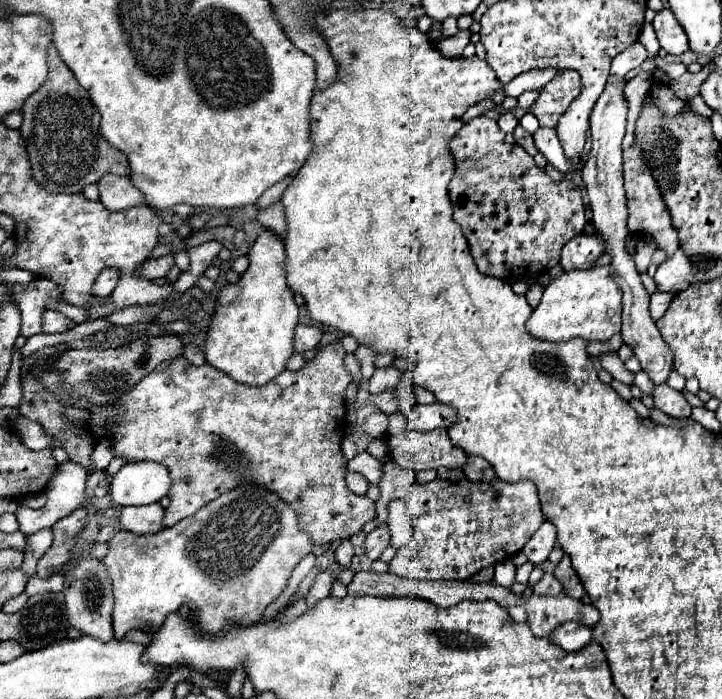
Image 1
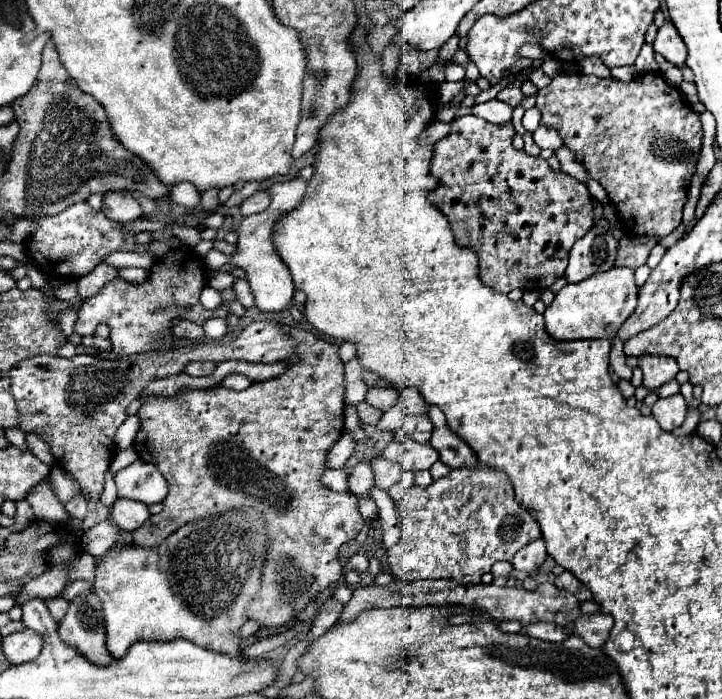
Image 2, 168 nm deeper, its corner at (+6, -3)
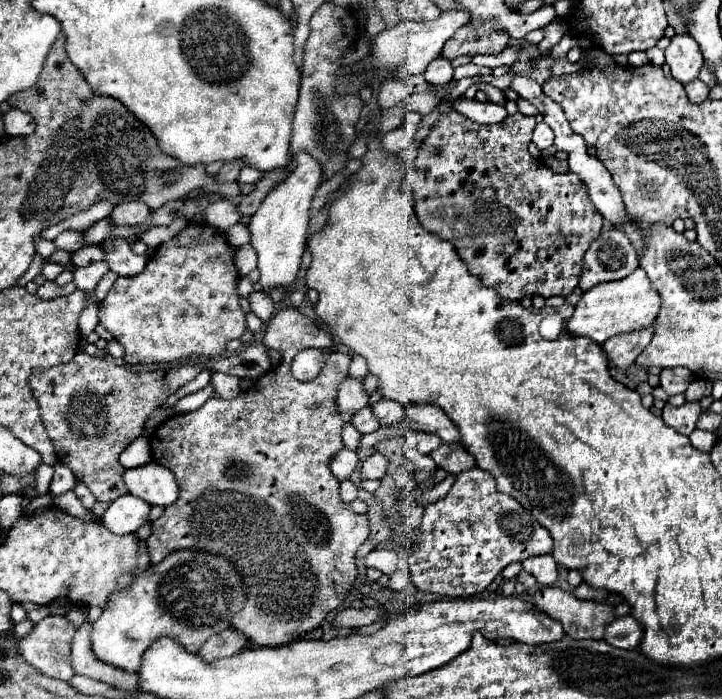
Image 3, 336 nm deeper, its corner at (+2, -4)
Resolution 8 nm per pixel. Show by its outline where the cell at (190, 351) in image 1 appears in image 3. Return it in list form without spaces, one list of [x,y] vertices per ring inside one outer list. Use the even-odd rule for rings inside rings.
[[[214,371],[212,373],[212,385],[216,389],[216,393],[222,397],[222,399],[234,399],[240,395],[240,379],[234,377],[234,375],[226,375],[226,373],[218,373]]]

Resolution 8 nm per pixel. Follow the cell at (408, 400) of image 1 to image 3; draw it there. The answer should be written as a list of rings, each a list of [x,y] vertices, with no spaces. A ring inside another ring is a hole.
[[[426,405],[426,407],[406,407],[406,415],[404,415],[406,425],[402,427],[411,427],[414,430],[438,435],[444,445],[460,445],[462,447],[462,437],[458,433],[458,427],[452,423],[452,419],[434,405]]]

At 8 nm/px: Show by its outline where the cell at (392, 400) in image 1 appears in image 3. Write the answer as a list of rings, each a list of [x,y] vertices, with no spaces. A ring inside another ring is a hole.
[[[364,407],[362,411],[358,411],[358,413],[352,417],[350,423],[352,423],[360,433],[372,433],[372,431],[376,431],[376,429],[380,427],[380,423],[374,419],[370,407]]]

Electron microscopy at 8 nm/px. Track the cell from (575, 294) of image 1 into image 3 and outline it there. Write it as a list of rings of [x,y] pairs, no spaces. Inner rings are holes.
[[[638,267],[630,277],[620,279],[618,283],[600,283],[598,287],[592,287],[590,291],[582,293],[582,299],[576,305],[572,319],[566,323],[566,329],[572,335],[588,337],[596,343],[604,343],[612,335],[650,327],[658,317],[660,305],[662,299],[658,291],[652,287],[648,275]]]

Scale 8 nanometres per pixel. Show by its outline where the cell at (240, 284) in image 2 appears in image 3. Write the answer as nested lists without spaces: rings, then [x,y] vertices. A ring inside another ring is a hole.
[[[252,293],[250,297],[250,307],[252,307],[252,313],[256,317],[260,317],[262,321],[268,321],[276,309],[274,301],[270,297],[266,297],[266,293]]]

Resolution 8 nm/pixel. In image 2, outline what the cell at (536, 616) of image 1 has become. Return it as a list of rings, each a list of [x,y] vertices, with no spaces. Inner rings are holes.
[[[590,614],[590,616],[578,616],[574,622],[574,634],[580,636],[588,646],[600,648],[612,628],[612,618],[606,614]]]

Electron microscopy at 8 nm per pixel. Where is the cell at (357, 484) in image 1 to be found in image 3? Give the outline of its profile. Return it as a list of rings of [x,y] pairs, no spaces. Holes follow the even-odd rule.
[[[376,451],[362,463],[362,479],[382,479],[388,469],[388,459]]]

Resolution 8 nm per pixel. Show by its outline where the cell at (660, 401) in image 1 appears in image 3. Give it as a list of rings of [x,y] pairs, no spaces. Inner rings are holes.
[[[666,403],[664,411],[662,411],[662,419],[666,425],[674,427],[678,433],[688,437],[696,429],[696,421],[698,421],[700,411],[702,411],[700,403],[686,403],[682,407],[674,407],[674,405]]]

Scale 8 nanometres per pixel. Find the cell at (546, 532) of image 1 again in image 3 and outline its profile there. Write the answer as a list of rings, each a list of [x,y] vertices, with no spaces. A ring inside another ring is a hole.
[[[538,555],[534,559],[526,559],[522,565],[524,571],[534,575],[536,581],[544,587],[552,585],[558,579],[558,563],[554,561],[552,555]]]

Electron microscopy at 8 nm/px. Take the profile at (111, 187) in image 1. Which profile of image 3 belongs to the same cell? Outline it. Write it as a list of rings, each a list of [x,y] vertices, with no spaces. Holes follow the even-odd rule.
[[[128,201],[120,203],[112,211],[112,221],[116,225],[142,225],[148,221],[152,209],[142,201]]]

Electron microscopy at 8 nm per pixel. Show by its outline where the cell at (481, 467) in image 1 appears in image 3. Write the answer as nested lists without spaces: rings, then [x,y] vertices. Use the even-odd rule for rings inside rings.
[[[440,445],[438,449],[434,449],[430,453],[430,457],[434,459],[436,467],[448,471],[450,475],[458,475],[470,467],[474,467],[474,457],[462,449],[462,447],[446,447],[446,445]]]

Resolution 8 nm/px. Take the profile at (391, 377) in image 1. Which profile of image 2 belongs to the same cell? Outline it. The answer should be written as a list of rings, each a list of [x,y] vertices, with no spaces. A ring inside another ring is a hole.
[[[372,386],[366,392],[366,402],[370,402],[370,406],[386,412],[394,404],[398,392],[400,390],[394,386]]]

